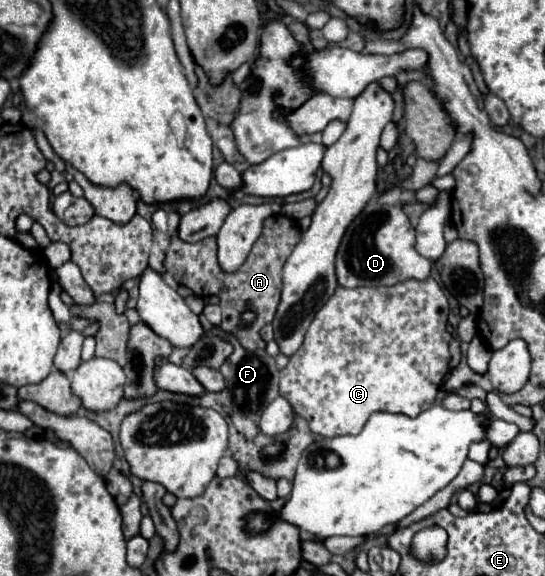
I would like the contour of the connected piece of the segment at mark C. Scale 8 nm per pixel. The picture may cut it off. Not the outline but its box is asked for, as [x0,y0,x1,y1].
[279,277,451,437]

